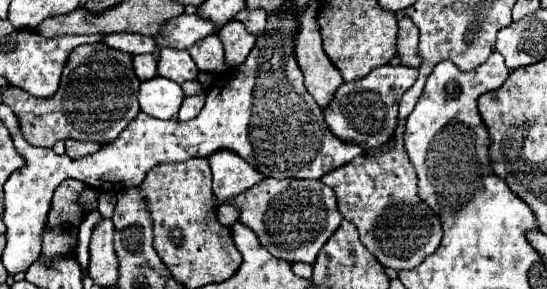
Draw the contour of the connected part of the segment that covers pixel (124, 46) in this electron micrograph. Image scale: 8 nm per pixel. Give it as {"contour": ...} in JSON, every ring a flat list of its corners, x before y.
{"contour":[[125,32,125,34,111,34,105,38,105,42,115,48,115,50,121,50,121,52,129,52,129,54,157,54,159,48,157,48,157,42,155,38,151,36,141,36,141,34,131,34,131,32]]}

